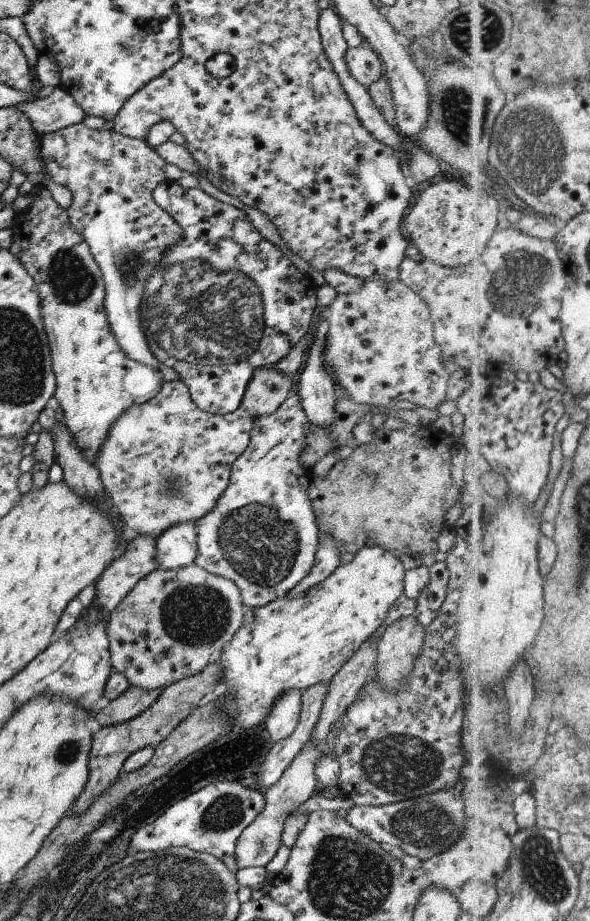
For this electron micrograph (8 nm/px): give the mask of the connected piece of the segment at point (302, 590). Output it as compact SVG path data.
M321 535L314 556L313 566L286 596L292 599L305 594L311 587L324 581L338 567L338 564L339 552L334 547L332 539L326 535Z

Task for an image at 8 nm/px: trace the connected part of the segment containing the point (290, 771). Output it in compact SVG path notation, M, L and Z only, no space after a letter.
M313 743L303 745L295 758L289 763L289 766L280 774L280 777L267 787L263 793L265 803L263 810L251 824L248 824L241 831L235 841L234 857L239 869L247 866L264 867L274 857L275 851L281 843L280 834L285 817L292 810L297 809L299 804L311 797L319 786L314 775L314 766L325 752L325 746L322 745L317 746Z

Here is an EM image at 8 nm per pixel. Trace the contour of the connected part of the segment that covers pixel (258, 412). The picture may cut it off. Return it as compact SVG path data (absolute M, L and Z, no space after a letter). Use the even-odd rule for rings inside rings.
M274 366L259 367L252 372L240 406L253 418L267 416L287 398L291 377L278 373Z

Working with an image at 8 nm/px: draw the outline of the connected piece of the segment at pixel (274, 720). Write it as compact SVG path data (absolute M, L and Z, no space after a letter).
M297 689L283 691L265 715L263 723L273 742L283 740L295 730L300 711L300 693Z

